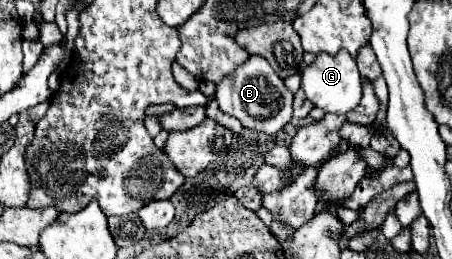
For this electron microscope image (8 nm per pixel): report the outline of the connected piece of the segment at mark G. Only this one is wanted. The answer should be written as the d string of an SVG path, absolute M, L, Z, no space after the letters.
M340 49L336 55L328 55L328 53L318 53L314 63L306 65L302 71L302 91L306 93L306 97L320 109L324 109L326 113L348 113L352 109L356 109L360 105L362 99L362 85L360 85L362 77L358 73L356 61L354 57Z

